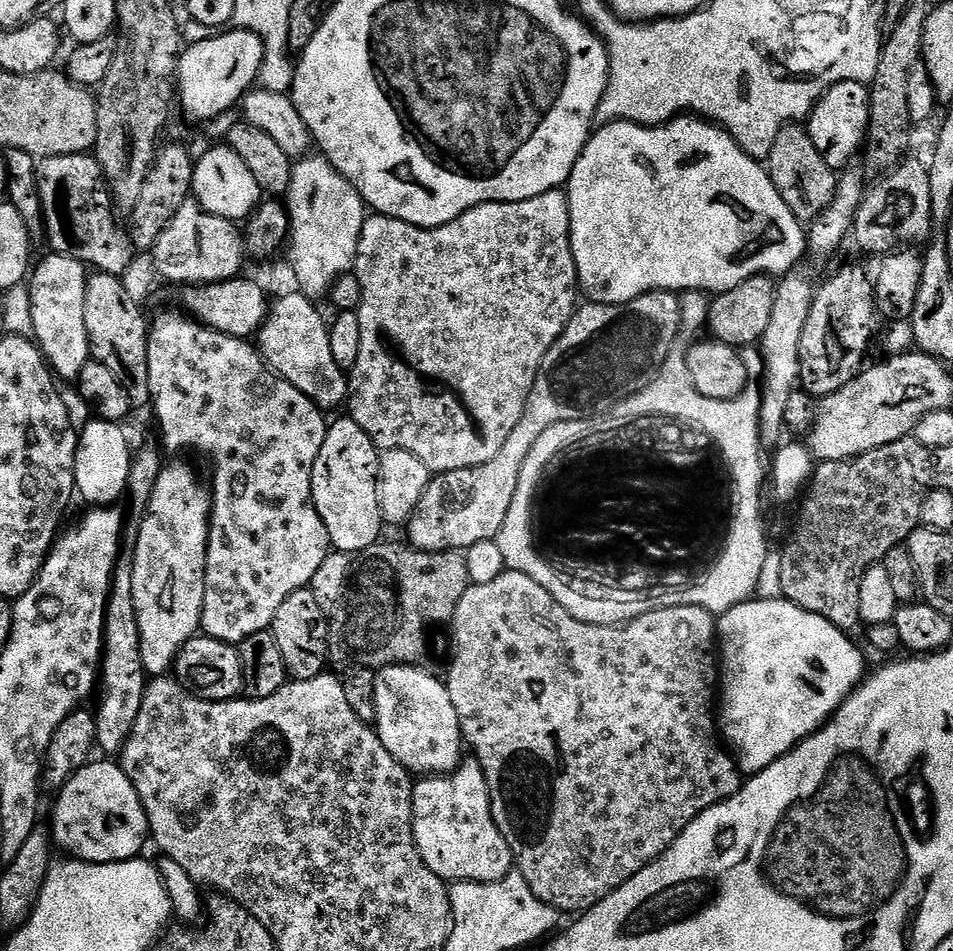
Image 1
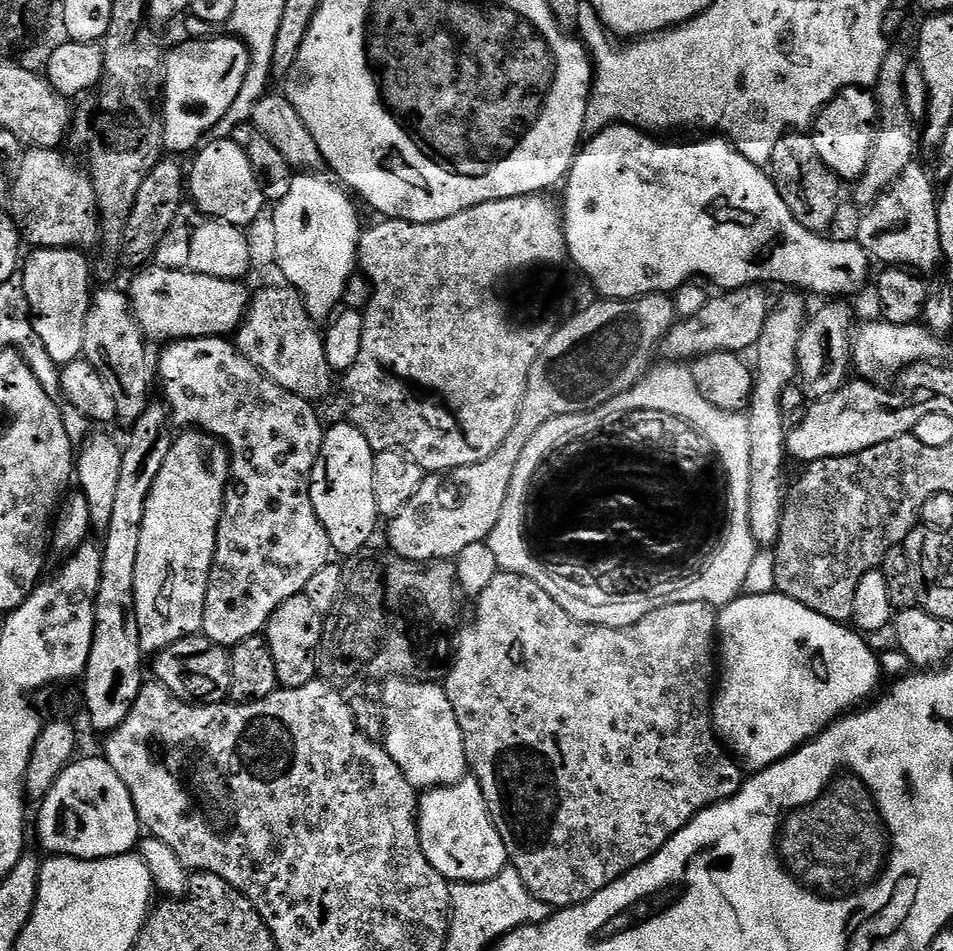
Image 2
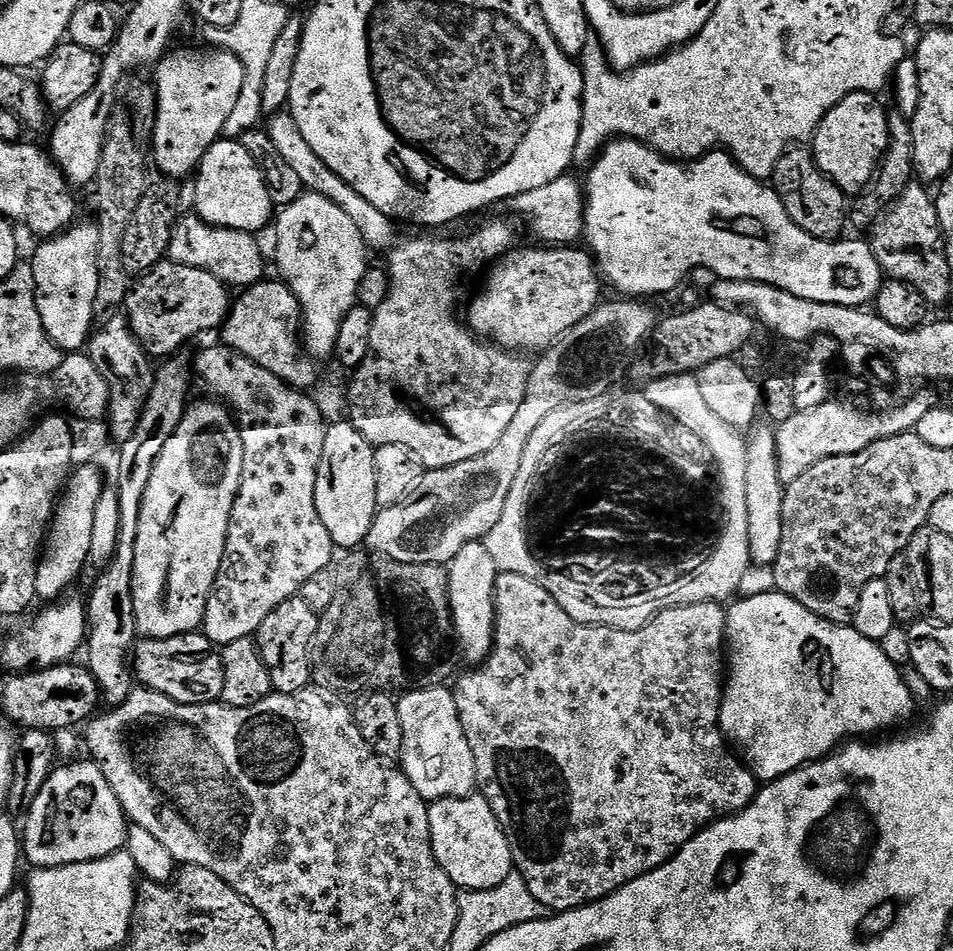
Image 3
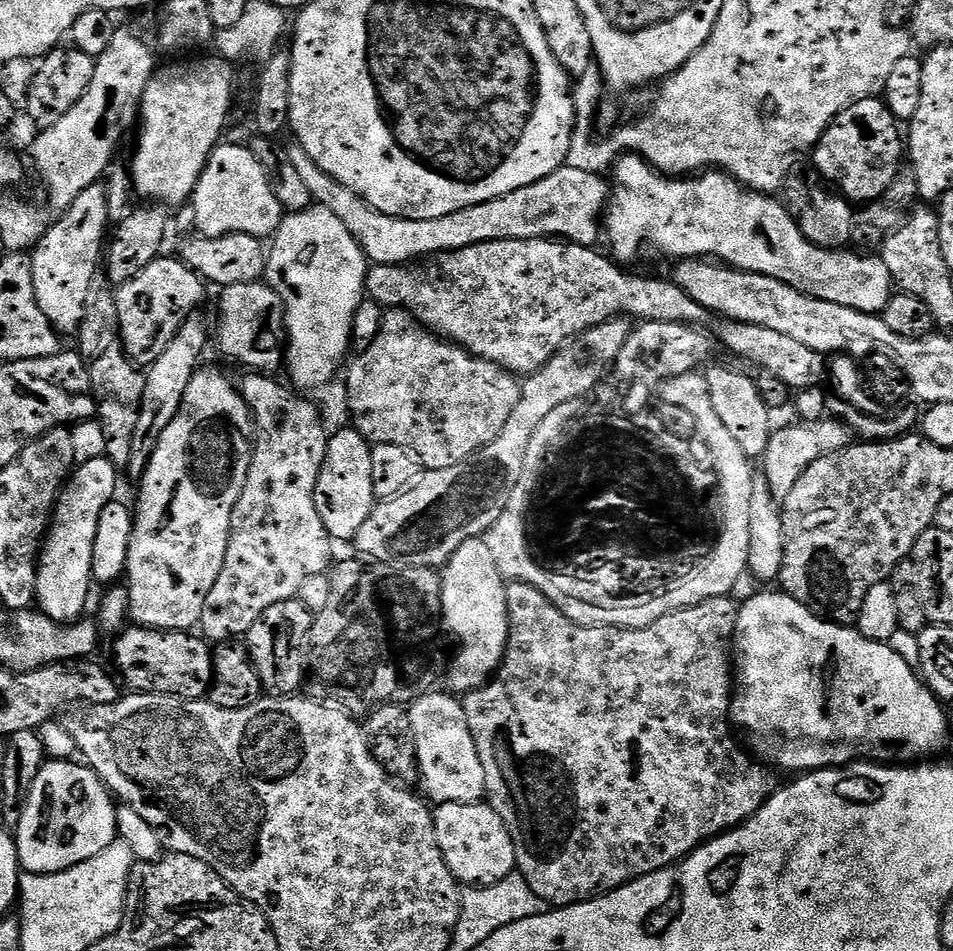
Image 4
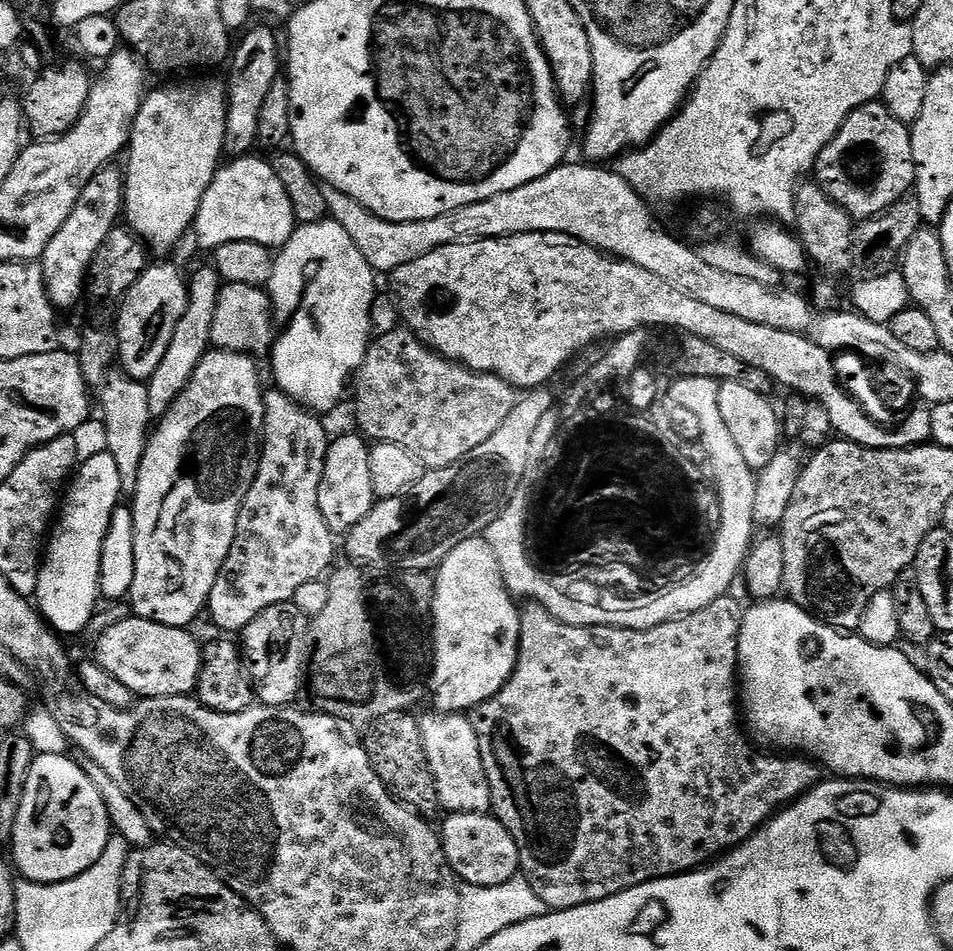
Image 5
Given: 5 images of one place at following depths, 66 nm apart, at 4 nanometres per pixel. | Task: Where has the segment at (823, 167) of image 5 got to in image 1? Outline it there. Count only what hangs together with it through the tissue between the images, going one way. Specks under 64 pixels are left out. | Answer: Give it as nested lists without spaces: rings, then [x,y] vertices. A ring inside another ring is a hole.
[[[843,80],[831,84],[821,92],[819,100],[806,118],[808,137],[814,142],[814,150],[822,154],[826,166],[843,170],[853,163],[852,160],[865,147],[868,134],[868,85]]]

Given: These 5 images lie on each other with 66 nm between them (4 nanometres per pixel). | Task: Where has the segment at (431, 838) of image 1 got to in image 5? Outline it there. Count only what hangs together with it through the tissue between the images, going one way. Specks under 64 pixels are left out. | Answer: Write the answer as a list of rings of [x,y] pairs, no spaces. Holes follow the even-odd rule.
[[[453,812],[443,817],[444,828],[440,832],[440,843],[444,846],[444,856],[448,860],[452,871],[464,884],[473,884],[474,886],[502,886],[502,882],[510,882],[520,872],[520,855],[518,846],[502,826],[502,822],[497,820],[495,815],[488,812]]]

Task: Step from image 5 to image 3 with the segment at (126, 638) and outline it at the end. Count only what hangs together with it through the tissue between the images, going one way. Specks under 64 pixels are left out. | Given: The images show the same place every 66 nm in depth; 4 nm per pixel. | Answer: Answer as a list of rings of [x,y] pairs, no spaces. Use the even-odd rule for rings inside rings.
[[[199,631],[161,640],[141,639],[134,649],[132,666],[135,679],[143,687],[166,694],[179,704],[215,704],[224,694],[224,657]]]

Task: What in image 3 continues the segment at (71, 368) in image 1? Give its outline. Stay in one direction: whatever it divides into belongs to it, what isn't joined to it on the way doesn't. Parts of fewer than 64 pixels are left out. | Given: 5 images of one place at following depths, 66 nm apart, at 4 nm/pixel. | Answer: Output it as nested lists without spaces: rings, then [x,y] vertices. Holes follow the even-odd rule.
[[[77,222],[41,244],[44,245],[30,257],[38,314],[42,314],[46,334],[50,334],[61,352],[76,354],[87,345],[94,331],[92,319],[98,316],[98,226],[95,222]]]

